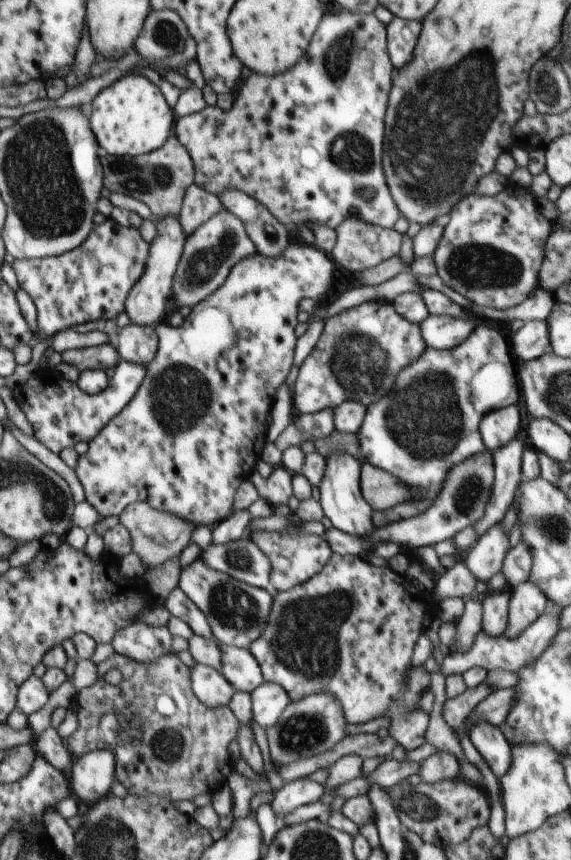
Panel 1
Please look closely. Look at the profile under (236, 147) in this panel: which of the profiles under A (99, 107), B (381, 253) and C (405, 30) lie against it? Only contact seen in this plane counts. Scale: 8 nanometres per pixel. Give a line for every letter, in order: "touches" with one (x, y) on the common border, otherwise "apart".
A: touches (174, 125)
B: touches (364, 222)
C: touches (387, 49)

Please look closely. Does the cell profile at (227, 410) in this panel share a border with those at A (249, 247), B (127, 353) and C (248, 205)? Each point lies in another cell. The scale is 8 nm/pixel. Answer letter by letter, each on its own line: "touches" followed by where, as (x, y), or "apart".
A: touches (225, 279)
B: touches (157, 345)
C: touches (274, 256)

